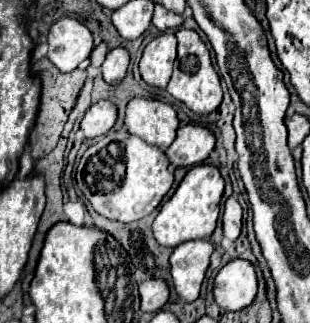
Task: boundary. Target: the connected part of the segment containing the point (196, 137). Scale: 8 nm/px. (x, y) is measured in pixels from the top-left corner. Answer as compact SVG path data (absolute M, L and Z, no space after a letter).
M186 125L178 129L174 143L166 149L166 155L174 167L192 167L202 163L214 149L216 137L202 125Z

